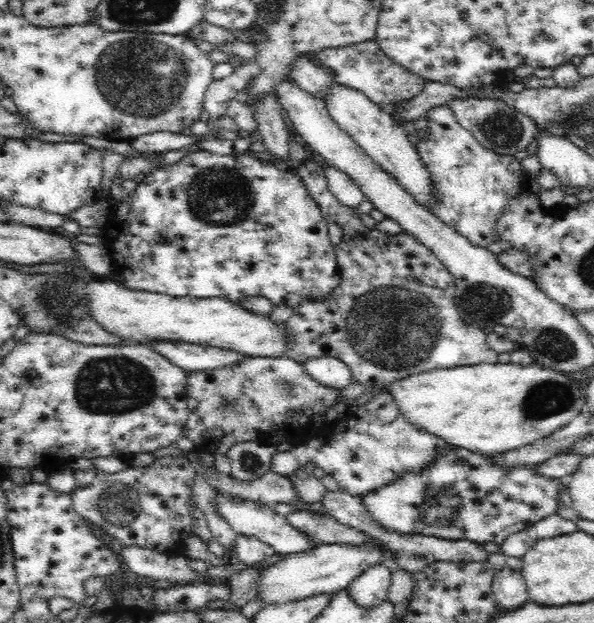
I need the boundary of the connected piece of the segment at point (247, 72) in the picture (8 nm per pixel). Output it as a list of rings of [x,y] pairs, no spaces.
[[[251,59],[248,64],[243,64],[231,75],[219,81],[213,80],[204,93],[204,110],[209,117],[216,120],[227,116],[229,101],[235,97],[237,91],[244,89],[249,79],[256,77],[257,73],[259,73],[259,66]]]

